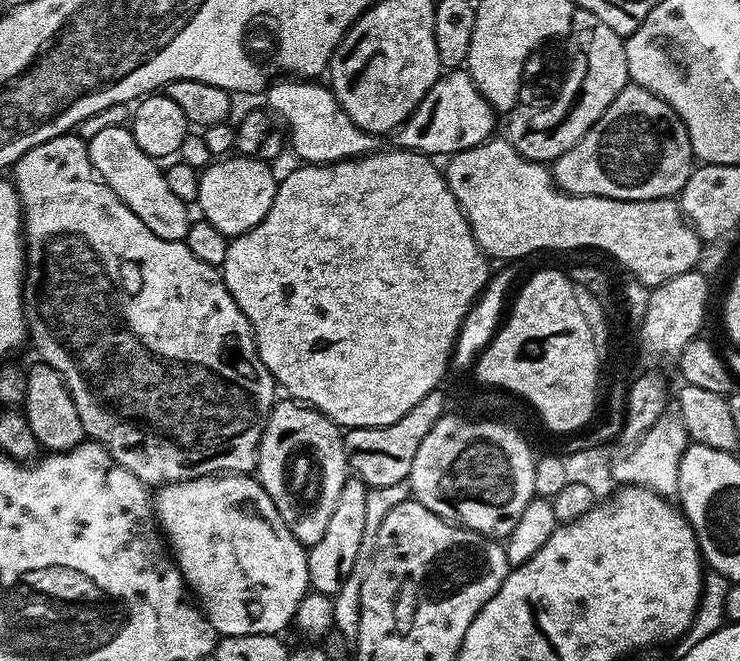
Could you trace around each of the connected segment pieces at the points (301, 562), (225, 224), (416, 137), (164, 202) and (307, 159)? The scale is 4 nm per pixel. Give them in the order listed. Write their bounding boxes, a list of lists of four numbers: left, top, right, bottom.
[[154,475,310,636],[196,154,278,238],[394,70,497,158],[88,125,189,240],[267,78,377,164]]

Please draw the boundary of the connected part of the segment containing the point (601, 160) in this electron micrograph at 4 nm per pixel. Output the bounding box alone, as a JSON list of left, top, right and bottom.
[550,82,693,200]

